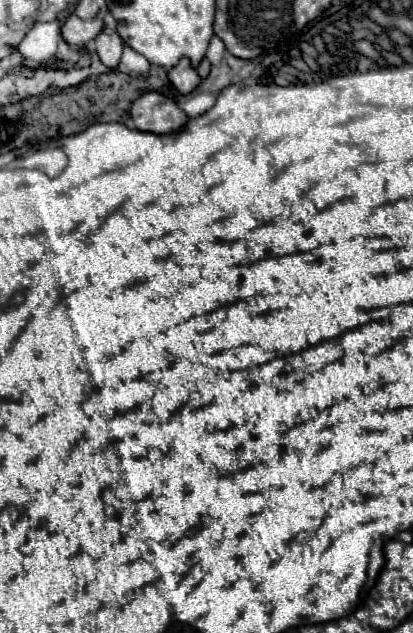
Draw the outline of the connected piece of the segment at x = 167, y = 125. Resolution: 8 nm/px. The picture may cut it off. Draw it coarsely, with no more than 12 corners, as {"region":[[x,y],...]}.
{"region":[[161,93],[133,101],[135,129],[169,135],[187,123],[177,103]]}

